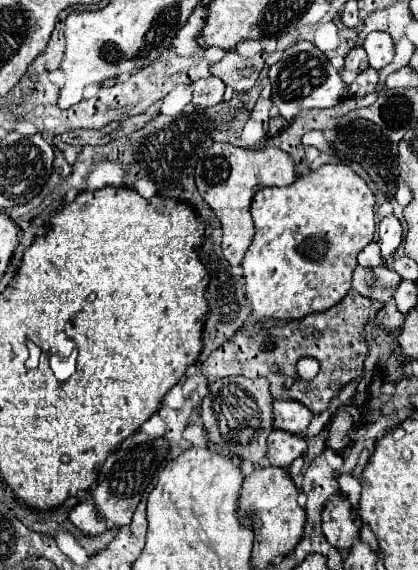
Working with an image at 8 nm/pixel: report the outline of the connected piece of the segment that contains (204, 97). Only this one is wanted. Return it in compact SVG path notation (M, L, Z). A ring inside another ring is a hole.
M201 78L193 84L193 90L195 90L193 104L207 108L207 106L215 106L221 102L225 84L219 78Z

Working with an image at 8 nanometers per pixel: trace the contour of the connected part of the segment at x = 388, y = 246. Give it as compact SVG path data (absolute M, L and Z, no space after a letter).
M389 214L381 218L379 222L379 244L385 260L391 260L391 254L401 244L401 222L395 218L395 214Z

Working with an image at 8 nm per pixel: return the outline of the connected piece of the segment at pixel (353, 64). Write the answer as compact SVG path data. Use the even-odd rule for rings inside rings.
M355 46L347 56L345 56L345 70L351 70L355 74L359 74L361 70L367 70L369 68L369 62L367 62L367 54L361 46Z

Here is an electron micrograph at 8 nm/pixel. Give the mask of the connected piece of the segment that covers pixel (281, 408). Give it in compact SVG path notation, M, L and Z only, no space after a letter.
M275 400L273 402L273 428L299 434L311 422L309 408L301 408L295 400Z

